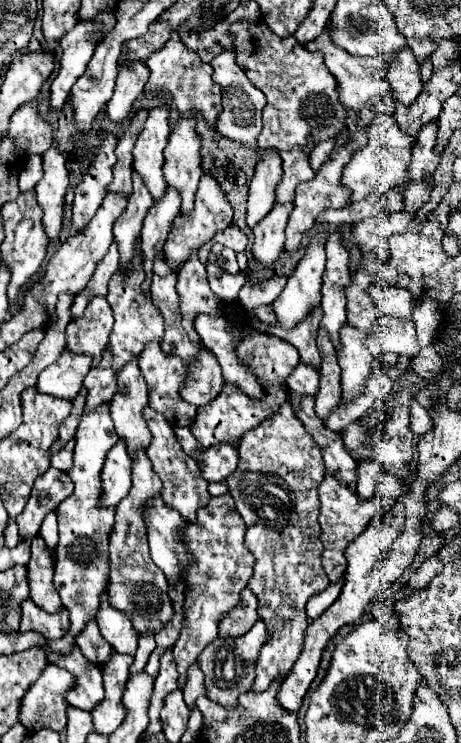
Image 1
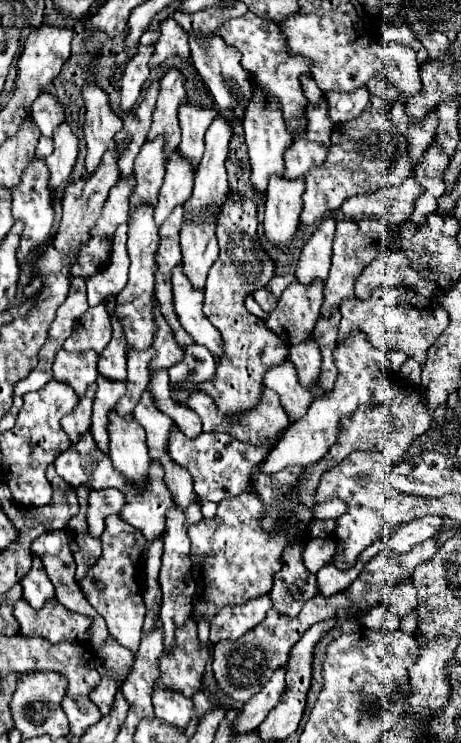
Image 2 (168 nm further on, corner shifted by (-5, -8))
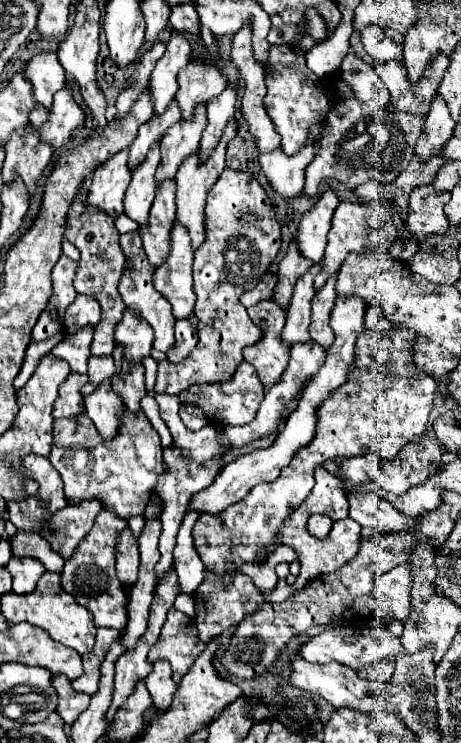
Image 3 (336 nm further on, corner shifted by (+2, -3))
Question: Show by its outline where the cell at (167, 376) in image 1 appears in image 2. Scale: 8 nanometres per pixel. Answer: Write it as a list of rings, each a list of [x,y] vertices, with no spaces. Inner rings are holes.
[[[158,312],[158,336],[154,336],[154,344],[152,344],[156,356],[150,362],[150,374],[154,376],[158,370],[162,368],[172,368],[174,364],[184,360],[184,350],[178,348],[174,334],[168,326],[168,322],[164,320],[164,316]]]

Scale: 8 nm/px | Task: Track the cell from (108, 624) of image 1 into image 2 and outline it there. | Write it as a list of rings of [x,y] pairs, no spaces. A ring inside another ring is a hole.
[[[114,514],[106,518],[106,528],[100,540],[102,540],[102,556],[82,578],[80,588],[84,596],[90,600],[90,604],[94,604],[98,614],[104,616],[110,636],[136,654],[142,638],[142,622],[146,610],[142,600],[142,590],[136,584],[136,568],[144,552],[146,538],[142,536],[140,530],[126,524],[120,516]]]

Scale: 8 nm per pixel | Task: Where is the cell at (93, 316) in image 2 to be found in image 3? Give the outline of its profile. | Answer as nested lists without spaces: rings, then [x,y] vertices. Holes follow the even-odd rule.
[[[77,295],[71,307],[67,307],[63,323],[65,323],[67,333],[75,333],[77,329],[85,325],[97,325],[99,317],[101,317],[99,303],[87,295]]]

